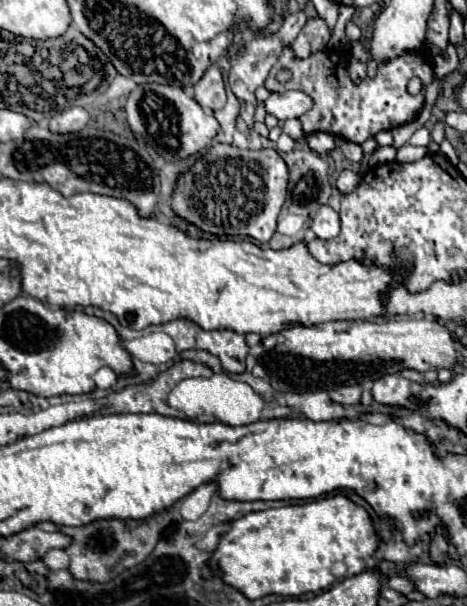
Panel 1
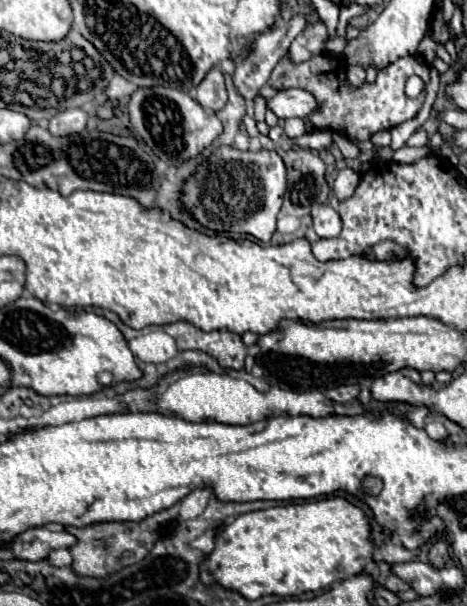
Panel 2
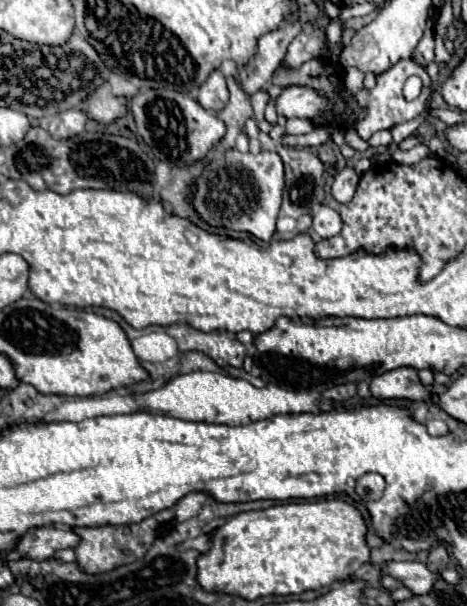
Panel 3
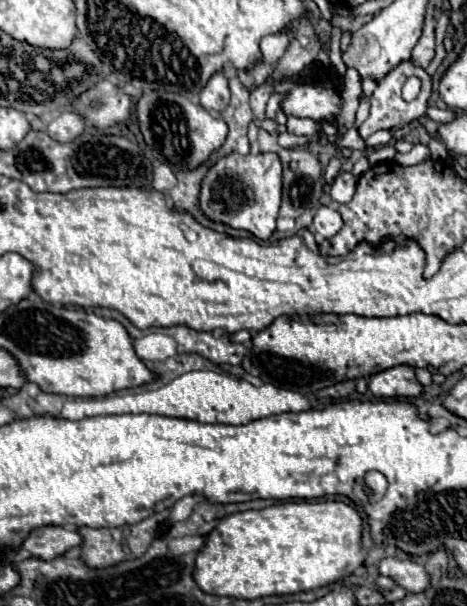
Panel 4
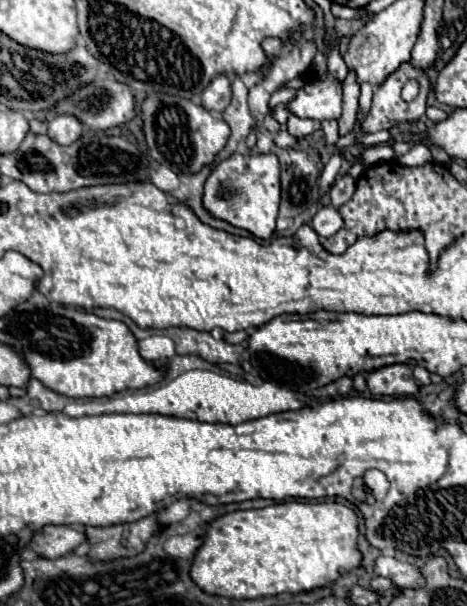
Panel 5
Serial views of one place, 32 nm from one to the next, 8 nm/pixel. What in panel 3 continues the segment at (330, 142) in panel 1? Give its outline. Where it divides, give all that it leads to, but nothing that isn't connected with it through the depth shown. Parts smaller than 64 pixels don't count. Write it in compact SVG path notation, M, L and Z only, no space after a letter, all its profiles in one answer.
M318 126L314 132L304 134L304 136L284 136L282 142L288 144L288 146L310 146L310 148L318 148L318 146L330 142L330 132L324 126Z

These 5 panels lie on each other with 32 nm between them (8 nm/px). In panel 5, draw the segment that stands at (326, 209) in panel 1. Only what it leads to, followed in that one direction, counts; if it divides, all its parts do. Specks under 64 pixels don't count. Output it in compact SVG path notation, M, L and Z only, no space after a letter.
M322 206L322 208L316 212L314 220L312 220L312 228L314 228L320 236L330 238L330 236L334 236L334 234L342 228L342 216L338 214L336 208L332 208L332 206Z

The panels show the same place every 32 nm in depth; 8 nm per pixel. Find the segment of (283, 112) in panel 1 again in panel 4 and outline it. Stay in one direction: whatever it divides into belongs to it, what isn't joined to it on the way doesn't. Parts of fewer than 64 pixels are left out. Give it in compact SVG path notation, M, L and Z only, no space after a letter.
M302 84L288 92L284 92L284 98L280 102L280 110L286 116L296 118L312 118L312 120L330 120L340 114L340 90L334 84L324 86L312 86Z

